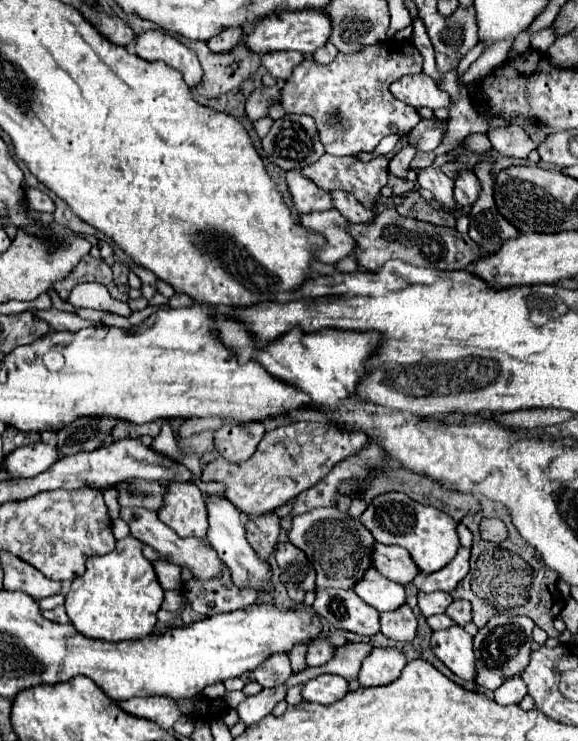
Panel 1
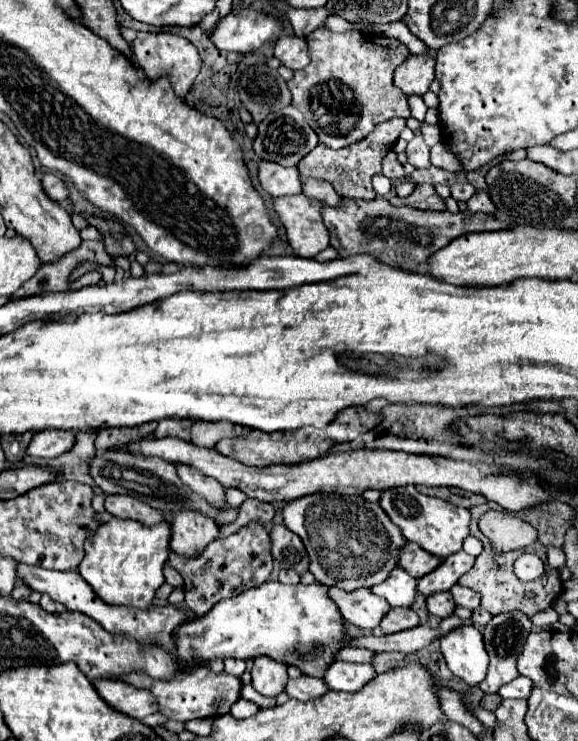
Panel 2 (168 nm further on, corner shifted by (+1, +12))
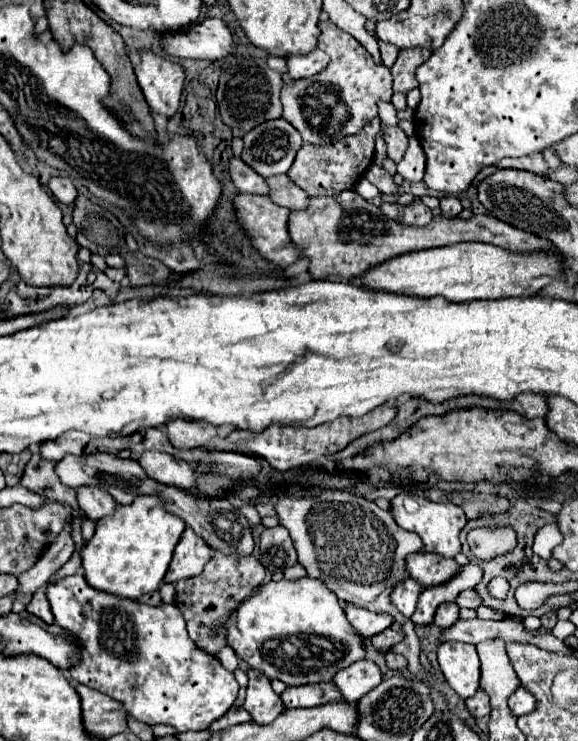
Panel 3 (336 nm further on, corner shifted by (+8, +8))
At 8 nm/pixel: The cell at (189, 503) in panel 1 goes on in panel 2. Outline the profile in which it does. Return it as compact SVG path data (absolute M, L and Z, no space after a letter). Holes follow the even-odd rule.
M173 512L171 514L171 550L181 556L199 554L209 542L213 542L219 532L213 518L203 512Z

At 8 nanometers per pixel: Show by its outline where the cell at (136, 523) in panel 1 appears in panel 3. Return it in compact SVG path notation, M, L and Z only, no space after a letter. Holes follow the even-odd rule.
M76 488L76 498L80 508L88 514L90 520L100 520L114 512L114 498L102 488Z

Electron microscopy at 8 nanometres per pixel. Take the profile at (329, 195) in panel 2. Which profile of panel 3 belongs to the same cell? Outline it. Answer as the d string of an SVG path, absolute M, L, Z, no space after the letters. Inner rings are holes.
M270 176L266 178L266 182L270 184L268 198L274 204L290 210L308 208L308 194L302 188L298 188L288 176Z

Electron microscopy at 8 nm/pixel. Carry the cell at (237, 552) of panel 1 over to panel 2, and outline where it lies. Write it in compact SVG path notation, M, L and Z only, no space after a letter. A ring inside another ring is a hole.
M177 464L177 474L193 492L201 494L209 504L213 504L213 508L227 506L225 488L221 488L221 484L217 484L217 480L213 480L213 478L201 474L199 470L189 468L185 464Z

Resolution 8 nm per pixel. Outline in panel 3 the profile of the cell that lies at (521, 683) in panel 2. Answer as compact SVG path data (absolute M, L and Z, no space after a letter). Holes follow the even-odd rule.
M518 688L518 690L510 696L508 706L510 706L510 712L512 712L516 718L520 718L520 716L524 716L524 714L534 712L536 700L534 700L534 696L530 696L530 692Z

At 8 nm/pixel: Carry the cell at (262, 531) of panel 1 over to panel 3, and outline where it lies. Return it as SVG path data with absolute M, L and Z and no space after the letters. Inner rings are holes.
M216 552L200 576L176 582L174 602L186 620L190 638L200 650L216 656L220 648L226 646L226 620L234 614L234 608L262 584L262 580L264 566L254 556L226 556Z

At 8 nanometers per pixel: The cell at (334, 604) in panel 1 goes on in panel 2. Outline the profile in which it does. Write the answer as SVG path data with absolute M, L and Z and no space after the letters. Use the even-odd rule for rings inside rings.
M331 586L329 598L337 604L341 616L359 628L375 628L379 626L381 618L391 608L383 598L375 596L371 590L363 588L357 592L345 592L343 588Z

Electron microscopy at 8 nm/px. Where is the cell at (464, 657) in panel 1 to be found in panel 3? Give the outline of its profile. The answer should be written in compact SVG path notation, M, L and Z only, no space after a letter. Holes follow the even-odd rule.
M444 642L438 648L438 664L448 686L462 698L474 696L480 682L480 664L474 644Z

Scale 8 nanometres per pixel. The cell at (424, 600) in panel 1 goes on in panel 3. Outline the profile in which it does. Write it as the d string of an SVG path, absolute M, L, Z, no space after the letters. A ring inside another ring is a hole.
M450 602L450 604L440 604L438 606L438 610L436 610L436 616L434 616L434 624L438 626L438 628L448 628L450 624L454 624L456 620L458 620L458 606L454 604L454 602Z

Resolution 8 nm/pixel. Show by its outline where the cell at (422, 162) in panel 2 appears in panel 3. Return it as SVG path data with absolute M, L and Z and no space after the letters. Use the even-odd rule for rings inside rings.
M386 126L382 128L382 138L386 142L386 152L394 162L400 162L402 154L408 148L408 138L398 126Z

